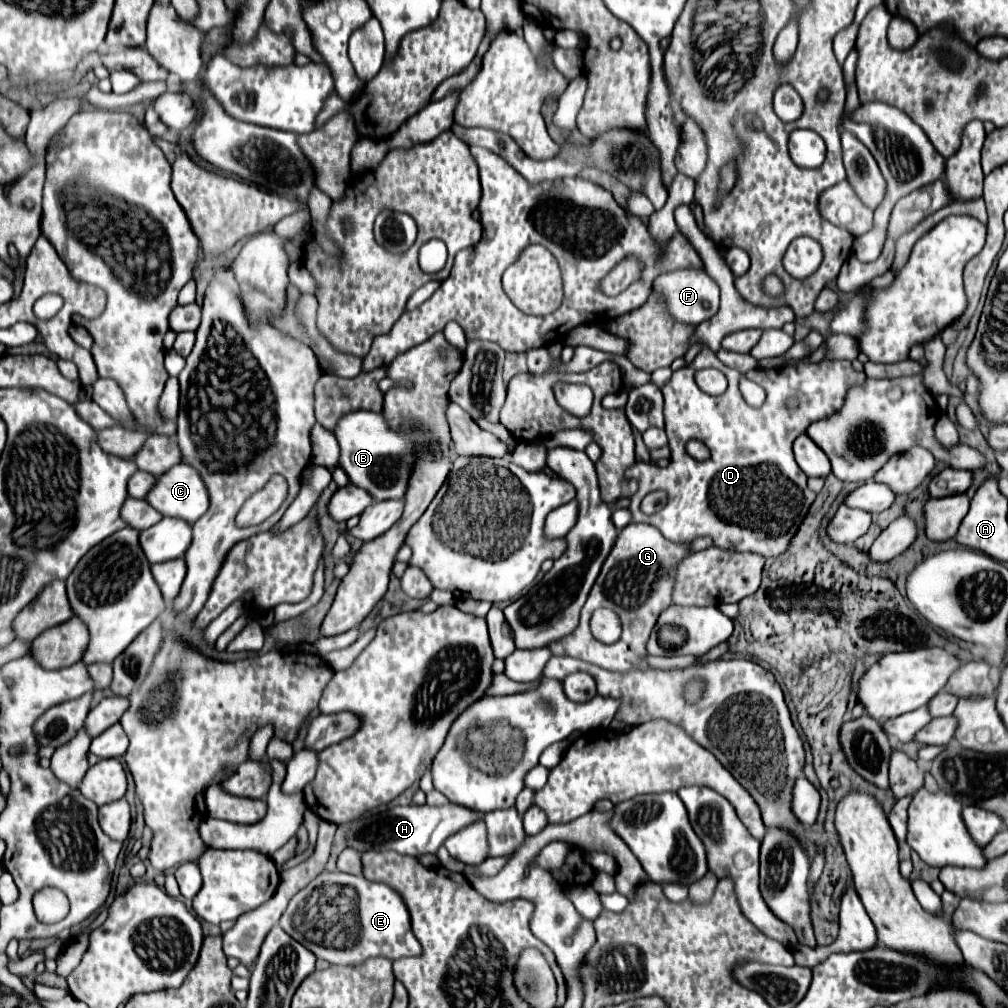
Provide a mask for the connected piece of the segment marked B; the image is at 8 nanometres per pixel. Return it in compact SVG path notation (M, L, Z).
M366 410L346 414L336 428L340 444L338 466L348 474L350 484L368 490L374 502L404 498L410 470L414 466L416 432L396 432L386 424L382 414Z

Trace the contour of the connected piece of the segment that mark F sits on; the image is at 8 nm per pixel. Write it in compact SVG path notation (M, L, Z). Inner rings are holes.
M676 270L662 274L654 280L654 288L666 298L672 318L686 324L700 324L712 318L720 306L720 288L704 270Z

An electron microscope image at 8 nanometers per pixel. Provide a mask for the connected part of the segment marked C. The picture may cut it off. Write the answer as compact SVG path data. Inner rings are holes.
M188 464L172 466L168 474L162 474L144 500L160 510L160 514L184 518L188 524L194 524L210 504L200 474L194 468L188 468Z

